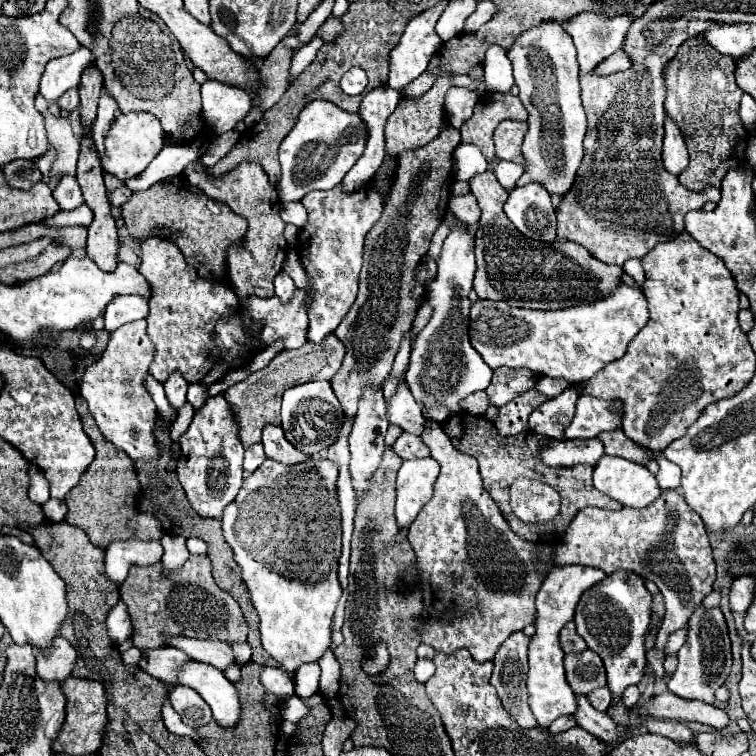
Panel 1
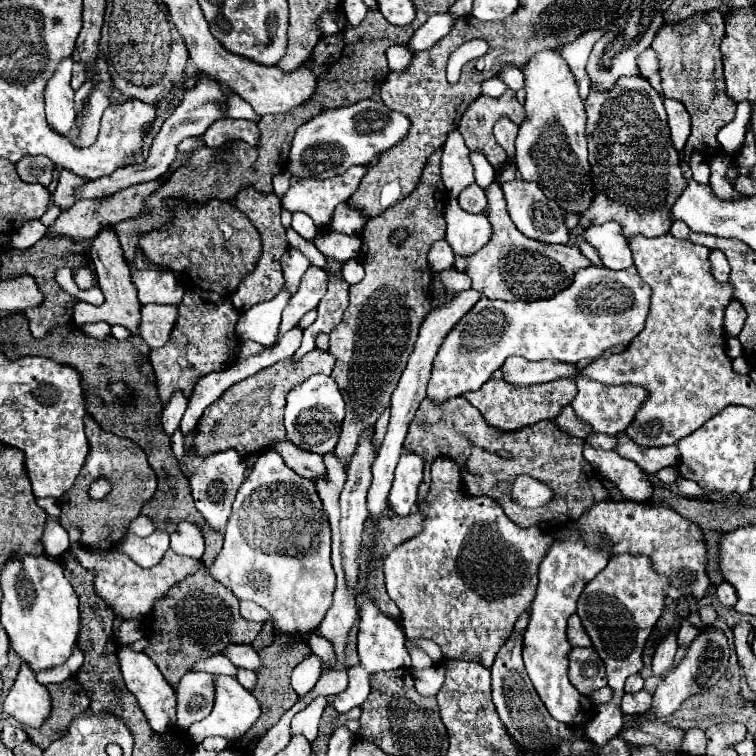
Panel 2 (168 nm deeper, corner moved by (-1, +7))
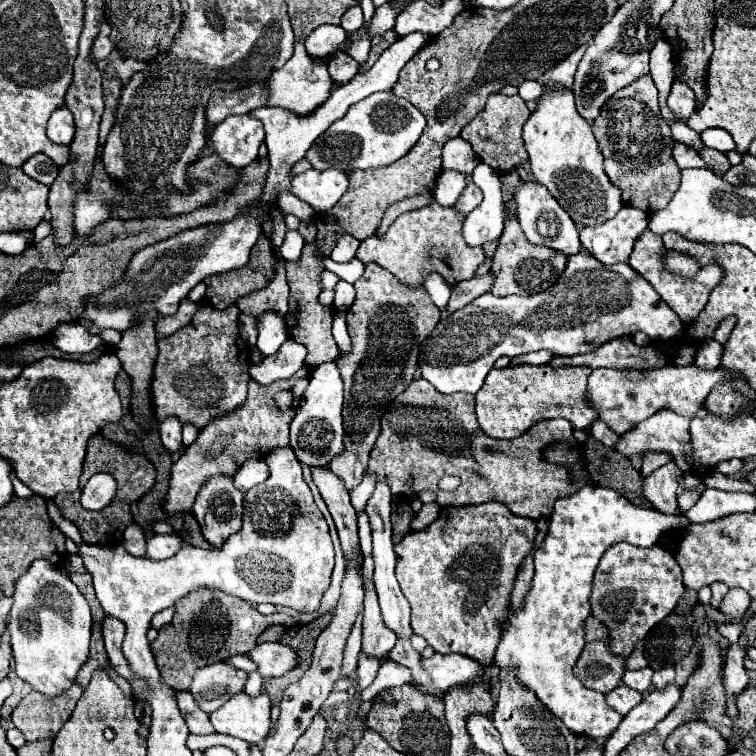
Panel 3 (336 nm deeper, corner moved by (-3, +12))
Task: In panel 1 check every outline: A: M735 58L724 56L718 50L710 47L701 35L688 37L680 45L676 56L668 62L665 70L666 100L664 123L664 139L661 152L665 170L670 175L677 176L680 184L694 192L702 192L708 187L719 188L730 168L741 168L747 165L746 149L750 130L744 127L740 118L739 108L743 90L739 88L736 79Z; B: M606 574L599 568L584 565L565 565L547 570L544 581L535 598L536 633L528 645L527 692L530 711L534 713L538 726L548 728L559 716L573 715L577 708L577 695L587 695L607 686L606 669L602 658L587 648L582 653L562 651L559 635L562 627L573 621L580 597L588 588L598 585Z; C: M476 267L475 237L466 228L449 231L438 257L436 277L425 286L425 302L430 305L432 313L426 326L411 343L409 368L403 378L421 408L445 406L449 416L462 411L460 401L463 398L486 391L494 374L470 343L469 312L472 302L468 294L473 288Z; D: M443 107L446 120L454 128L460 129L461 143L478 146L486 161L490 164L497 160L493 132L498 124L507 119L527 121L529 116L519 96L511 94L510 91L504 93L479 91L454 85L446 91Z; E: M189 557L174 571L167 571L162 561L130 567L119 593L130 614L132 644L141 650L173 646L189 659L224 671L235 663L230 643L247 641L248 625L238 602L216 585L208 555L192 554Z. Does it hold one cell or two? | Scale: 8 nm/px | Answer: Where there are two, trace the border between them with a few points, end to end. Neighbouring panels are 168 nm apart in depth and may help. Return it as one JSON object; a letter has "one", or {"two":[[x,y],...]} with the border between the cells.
{"A":{"two":[[667,117],[677,126],[688,150],[688,162],[679,177]]},"B":{"two":[[565,653],[562,658],[565,678],[567,684],[576,695]]},"C":"one","D":{"two":[[485,90],[473,107],[472,114],[458,128]]},"E":{"two":[[229,643],[219,639],[176,634],[170,635],[166,639],[167,644]]}}

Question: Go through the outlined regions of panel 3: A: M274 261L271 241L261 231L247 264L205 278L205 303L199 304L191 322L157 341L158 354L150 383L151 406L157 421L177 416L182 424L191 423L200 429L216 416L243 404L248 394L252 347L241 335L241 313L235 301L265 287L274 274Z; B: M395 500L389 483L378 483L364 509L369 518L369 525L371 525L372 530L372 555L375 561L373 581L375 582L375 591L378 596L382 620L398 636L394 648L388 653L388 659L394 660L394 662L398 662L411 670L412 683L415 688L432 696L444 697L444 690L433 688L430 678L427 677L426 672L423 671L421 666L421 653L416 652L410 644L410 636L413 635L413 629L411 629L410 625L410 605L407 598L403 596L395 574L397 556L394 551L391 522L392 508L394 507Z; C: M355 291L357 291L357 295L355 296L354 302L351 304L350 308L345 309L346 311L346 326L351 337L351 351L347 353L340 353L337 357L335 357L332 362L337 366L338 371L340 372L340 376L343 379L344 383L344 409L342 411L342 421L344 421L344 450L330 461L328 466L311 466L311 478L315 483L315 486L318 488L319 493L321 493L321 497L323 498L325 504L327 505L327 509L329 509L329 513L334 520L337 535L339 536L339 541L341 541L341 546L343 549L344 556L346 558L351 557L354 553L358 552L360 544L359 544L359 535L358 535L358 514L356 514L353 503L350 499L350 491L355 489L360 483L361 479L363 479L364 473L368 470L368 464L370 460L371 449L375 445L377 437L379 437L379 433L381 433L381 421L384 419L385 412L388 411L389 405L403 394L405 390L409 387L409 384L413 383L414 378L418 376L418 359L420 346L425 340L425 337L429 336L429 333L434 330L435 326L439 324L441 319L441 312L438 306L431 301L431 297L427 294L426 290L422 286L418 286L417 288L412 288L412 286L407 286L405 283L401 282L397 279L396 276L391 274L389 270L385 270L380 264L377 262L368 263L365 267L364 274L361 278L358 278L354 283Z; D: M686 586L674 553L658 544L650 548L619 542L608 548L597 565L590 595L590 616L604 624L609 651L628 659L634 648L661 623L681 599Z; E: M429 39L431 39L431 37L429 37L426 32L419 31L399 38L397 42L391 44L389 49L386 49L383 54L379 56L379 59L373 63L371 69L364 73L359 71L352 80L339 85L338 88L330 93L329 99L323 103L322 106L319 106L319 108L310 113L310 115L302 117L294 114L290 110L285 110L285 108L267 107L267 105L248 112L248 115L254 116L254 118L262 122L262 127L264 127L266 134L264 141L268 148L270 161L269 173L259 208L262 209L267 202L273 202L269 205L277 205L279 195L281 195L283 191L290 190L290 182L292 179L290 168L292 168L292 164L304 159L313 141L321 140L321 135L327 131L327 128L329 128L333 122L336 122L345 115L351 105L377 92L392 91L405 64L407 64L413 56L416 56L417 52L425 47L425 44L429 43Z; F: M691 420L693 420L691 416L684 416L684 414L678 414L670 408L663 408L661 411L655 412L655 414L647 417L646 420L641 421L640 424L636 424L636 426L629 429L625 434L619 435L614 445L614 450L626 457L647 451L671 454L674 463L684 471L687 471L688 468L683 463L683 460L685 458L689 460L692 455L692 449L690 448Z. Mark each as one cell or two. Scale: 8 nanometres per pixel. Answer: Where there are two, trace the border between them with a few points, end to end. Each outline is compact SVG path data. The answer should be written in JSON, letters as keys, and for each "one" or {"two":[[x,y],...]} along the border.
{"A":{"two":[[205,302],[207,301],[219,309],[227,307],[232,303],[234,304]]},"B":"one","C":{"two":[[327,467],[340,479],[350,490]]},"D":"one","E":"one","F":"one"}

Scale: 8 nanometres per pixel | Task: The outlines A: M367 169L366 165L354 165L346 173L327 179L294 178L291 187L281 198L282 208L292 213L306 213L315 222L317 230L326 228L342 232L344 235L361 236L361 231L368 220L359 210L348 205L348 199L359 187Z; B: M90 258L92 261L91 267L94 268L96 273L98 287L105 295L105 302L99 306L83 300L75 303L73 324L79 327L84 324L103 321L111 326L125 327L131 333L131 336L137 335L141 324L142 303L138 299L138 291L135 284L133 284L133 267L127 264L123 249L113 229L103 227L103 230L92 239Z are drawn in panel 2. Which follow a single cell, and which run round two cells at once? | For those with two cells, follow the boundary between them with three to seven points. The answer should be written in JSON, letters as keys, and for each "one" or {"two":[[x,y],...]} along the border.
{"A":{"two":[[347,202],[341,202],[334,209],[325,227]]},"B":"one"}

